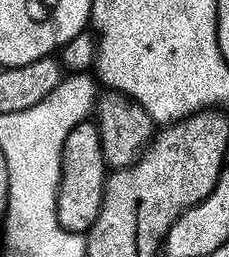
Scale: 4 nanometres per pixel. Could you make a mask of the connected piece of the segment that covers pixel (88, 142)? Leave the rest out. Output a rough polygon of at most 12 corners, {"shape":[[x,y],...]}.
{"shape":[[78,123],[62,147],[58,223],[87,234],[110,166],[100,126]]}

